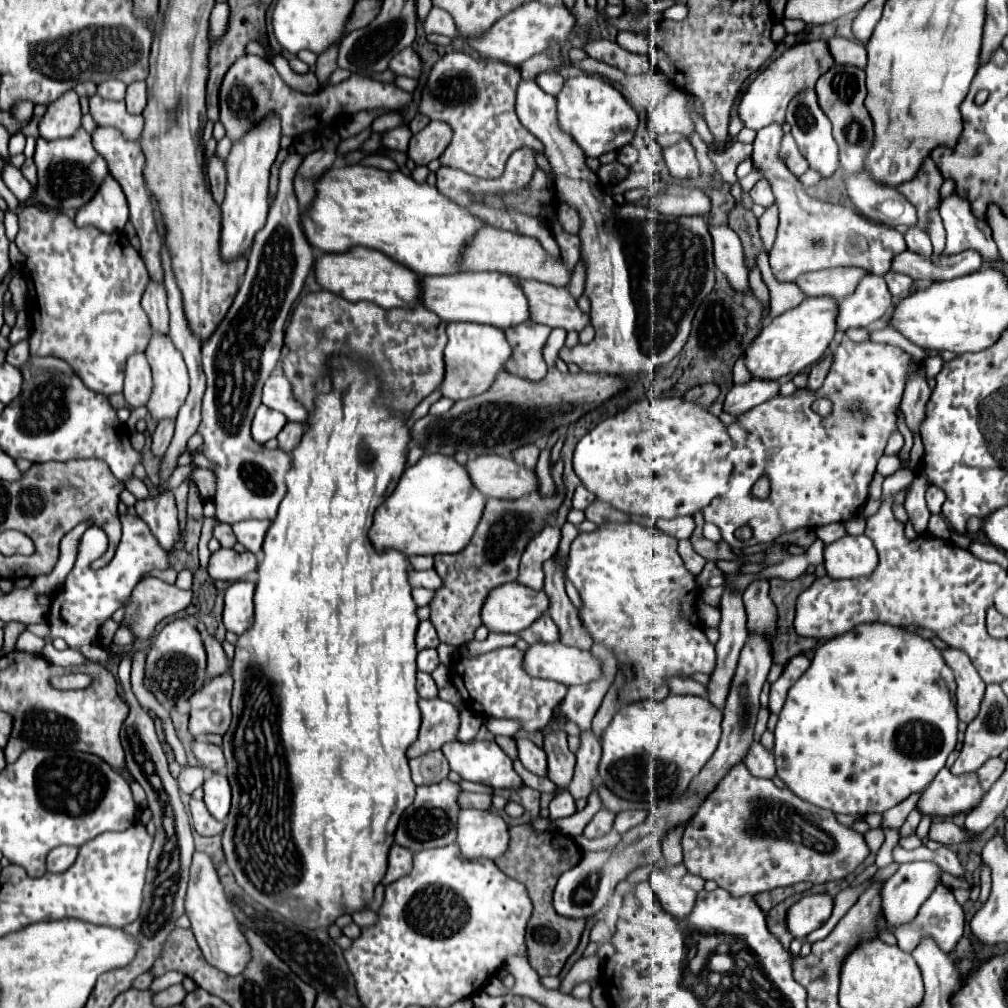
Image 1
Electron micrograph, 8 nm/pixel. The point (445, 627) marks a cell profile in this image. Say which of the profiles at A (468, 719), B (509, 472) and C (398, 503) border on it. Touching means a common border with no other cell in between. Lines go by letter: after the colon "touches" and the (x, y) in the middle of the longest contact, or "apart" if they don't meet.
A: apart
B: touches (512, 499)
C: touches (471, 535)

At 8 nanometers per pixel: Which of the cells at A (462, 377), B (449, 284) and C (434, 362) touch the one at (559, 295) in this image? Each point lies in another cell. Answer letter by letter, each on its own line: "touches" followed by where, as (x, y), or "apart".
A: apart
B: touches (526, 298)
C: apart

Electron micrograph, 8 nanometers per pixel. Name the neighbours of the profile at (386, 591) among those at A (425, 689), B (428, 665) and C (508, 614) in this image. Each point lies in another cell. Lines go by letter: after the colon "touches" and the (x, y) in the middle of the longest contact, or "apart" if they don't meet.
A: touches (415, 684)
B: touches (416, 661)
C: apart

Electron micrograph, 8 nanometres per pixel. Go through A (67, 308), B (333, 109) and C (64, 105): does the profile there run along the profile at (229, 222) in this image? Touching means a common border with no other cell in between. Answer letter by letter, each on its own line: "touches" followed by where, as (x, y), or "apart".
A: apart
B: touches (262, 119)
C: apart

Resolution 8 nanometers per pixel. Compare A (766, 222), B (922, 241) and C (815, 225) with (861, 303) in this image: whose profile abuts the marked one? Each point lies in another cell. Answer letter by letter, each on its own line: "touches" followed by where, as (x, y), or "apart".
A: apart
B: apart
C: touches (874, 274)

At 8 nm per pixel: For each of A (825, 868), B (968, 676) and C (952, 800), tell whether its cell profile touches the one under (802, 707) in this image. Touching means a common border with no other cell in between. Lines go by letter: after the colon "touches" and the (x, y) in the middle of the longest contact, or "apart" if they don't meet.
A: touches (808, 802)
B: touches (955, 683)
C: touches (932, 780)

